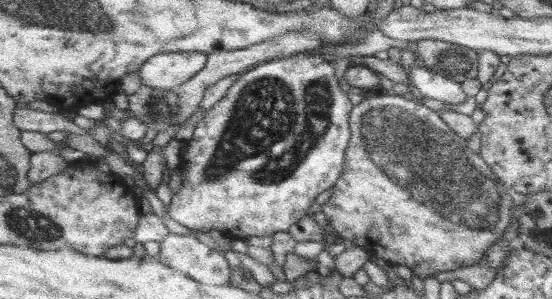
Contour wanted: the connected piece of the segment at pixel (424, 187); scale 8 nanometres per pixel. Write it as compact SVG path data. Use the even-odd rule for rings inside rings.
M393 93L363 97L357 105L353 105L348 114L348 129L350 137L344 150L344 166L339 173L339 178L331 187L329 200L321 205L321 213L331 225L338 237L350 241L353 246L361 248L368 254L376 255L390 265L403 265L412 274L423 280L427 276L434 276L438 272L456 270L456 268L467 267L477 262L477 258L493 245L493 240L502 237L503 232L510 223L512 202L505 194L505 187L497 181L487 163L473 153L468 147L464 138L457 136L437 112L431 110L416 99L406 100L403 96Z

